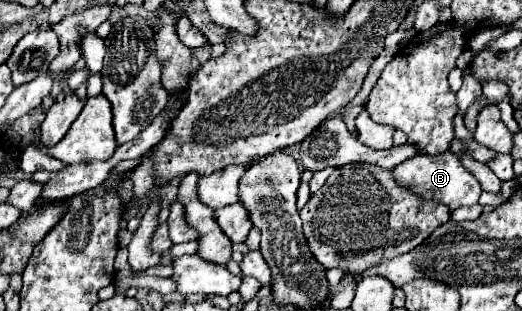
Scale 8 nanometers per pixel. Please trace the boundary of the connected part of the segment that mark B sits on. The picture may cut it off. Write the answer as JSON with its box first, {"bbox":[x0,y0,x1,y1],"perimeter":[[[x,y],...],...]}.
{"bbox":[392,150,482,212],"perimeter":[[[450,150],[434,158],[426,158],[426,154],[416,154],[414,158],[408,158],[392,168],[392,178],[398,186],[404,186],[412,194],[420,196],[424,202],[442,202],[450,208],[450,212],[460,206],[476,204],[482,192],[478,180],[470,172],[466,172],[466,168],[460,164],[460,158]]]}

